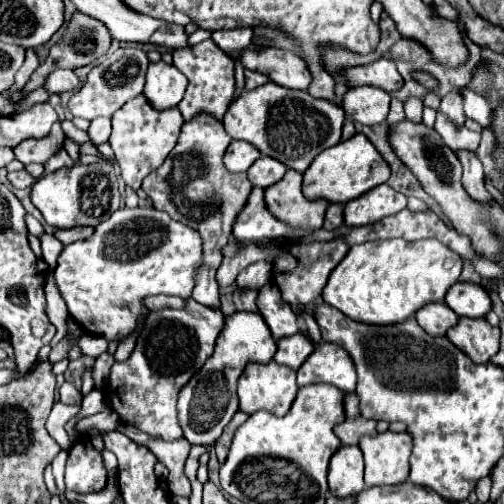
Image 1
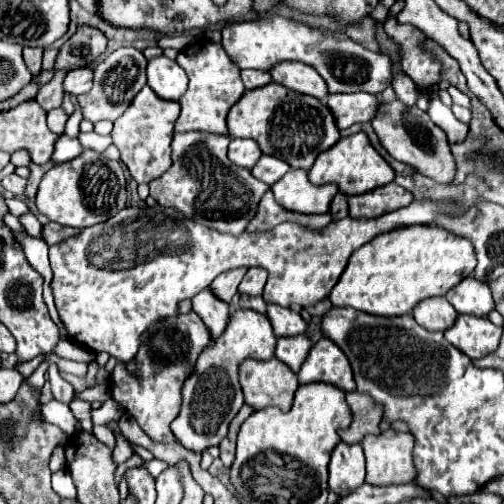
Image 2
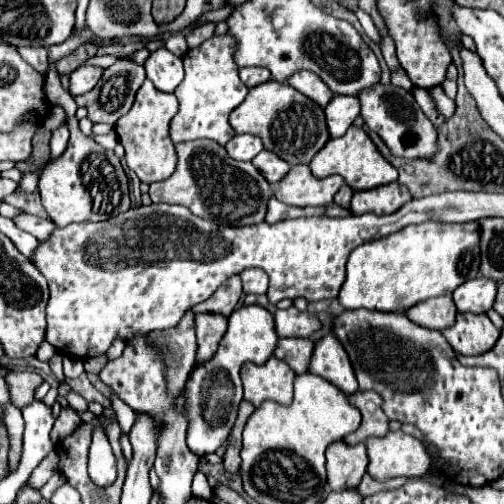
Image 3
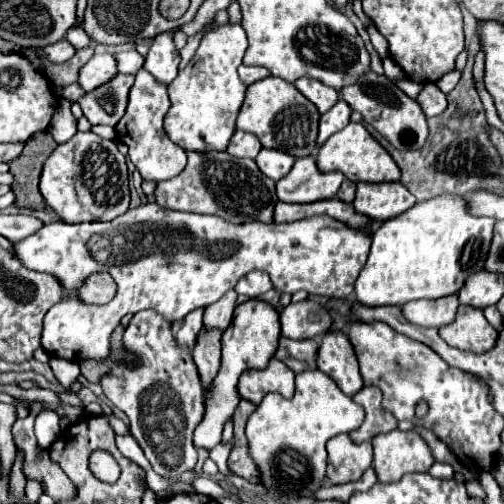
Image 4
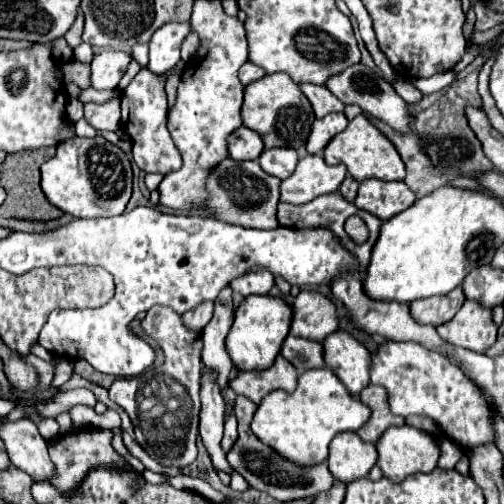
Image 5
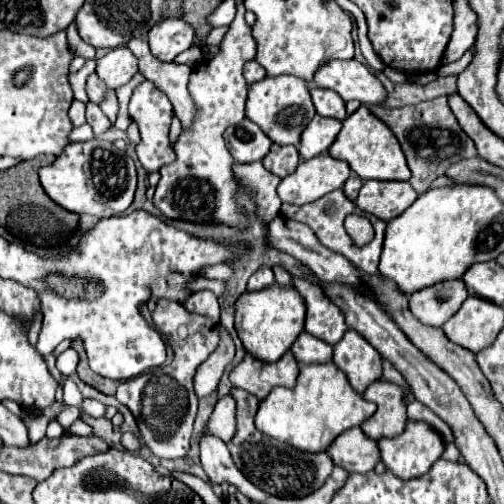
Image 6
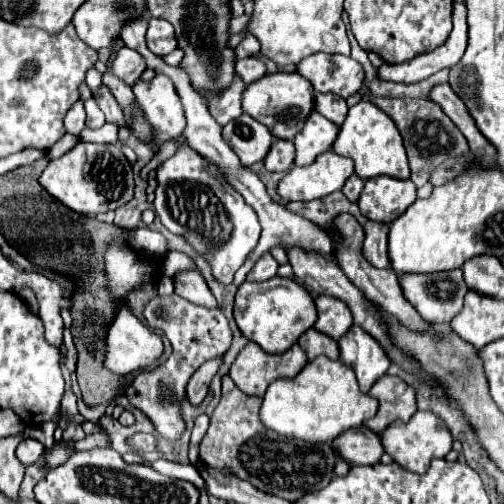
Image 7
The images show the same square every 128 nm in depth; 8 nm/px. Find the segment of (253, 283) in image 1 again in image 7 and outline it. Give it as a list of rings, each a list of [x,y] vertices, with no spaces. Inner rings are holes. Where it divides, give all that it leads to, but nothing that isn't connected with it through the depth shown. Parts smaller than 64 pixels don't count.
[[[264,252],[264,256],[260,256],[260,260],[256,260],[256,264],[252,266],[252,270],[248,272],[246,280],[248,282],[264,282],[276,276],[278,270],[278,262],[272,258],[270,252]]]

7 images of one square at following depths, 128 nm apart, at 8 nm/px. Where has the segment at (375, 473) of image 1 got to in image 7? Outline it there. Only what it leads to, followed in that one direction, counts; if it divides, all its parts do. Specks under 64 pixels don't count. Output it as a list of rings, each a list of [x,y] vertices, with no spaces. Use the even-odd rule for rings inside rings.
[[[418,410],[412,420],[408,420],[408,424],[392,424],[392,428],[386,428],[382,432],[382,444],[394,462],[408,468],[410,472],[424,474],[432,458],[444,458],[452,450],[452,434],[442,418],[434,416],[432,412]]]

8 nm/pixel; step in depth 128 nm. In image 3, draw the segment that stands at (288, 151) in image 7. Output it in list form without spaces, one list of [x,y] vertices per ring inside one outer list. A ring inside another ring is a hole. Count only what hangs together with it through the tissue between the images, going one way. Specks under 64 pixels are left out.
[[[262,150],[254,160],[252,164],[262,172],[262,176],[270,182],[270,184],[276,184],[280,178],[284,178],[290,170],[290,164],[286,160],[280,160],[276,154],[268,152],[268,150]]]

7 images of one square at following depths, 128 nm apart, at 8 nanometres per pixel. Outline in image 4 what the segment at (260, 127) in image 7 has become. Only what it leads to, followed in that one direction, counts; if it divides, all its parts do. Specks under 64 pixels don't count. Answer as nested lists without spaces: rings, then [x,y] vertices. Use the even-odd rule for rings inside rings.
[[[236,130],[226,152],[230,156],[236,156],[236,158],[256,158],[260,150],[262,150],[262,144],[254,134]]]

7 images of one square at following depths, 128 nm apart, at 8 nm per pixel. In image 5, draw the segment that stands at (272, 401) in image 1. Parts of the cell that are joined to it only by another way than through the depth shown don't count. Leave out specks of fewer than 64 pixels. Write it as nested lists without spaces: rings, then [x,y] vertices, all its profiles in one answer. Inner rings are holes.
[[[278,356],[276,362],[272,364],[272,368],[268,368],[268,370],[262,370],[262,372],[240,370],[238,376],[234,380],[230,380],[230,388],[236,394],[248,396],[252,402],[260,404],[260,400],[276,388],[292,392],[296,388],[296,378],[298,378],[296,368],[292,364],[288,364],[288,360],[284,360],[284,356]]]

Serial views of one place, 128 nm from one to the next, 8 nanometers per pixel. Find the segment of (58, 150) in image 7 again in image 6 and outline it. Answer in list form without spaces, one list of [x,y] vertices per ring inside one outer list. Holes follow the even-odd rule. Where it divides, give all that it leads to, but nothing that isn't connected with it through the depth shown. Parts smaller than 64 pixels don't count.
[[[88,124],[78,126],[68,134],[68,142],[82,142],[82,140],[90,140],[90,138],[94,138],[94,134],[92,134],[92,128],[88,128]]]

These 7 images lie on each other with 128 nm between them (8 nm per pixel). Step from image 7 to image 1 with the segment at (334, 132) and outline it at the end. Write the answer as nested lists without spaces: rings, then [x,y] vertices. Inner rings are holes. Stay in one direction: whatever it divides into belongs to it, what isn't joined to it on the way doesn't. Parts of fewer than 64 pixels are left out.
[[[358,86],[344,94],[342,98],[346,120],[360,122],[360,124],[382,124],[388,116],[390,94],[372,88],[372,86]]]

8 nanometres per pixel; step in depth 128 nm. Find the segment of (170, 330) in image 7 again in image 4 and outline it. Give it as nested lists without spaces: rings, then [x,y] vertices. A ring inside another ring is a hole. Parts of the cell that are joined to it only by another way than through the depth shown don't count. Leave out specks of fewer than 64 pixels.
[[[152,310],[134,314],[124,332],[124,346],[126,350],[122,362],[116,364],[100,382],[106,398],[130,418],[130,434],[138,440],[152,468],[160,468],[160,476],[166,476],[162,468],[174,468],[174,476],[194,470],[196,446],[192,444],[192,434],[196,424],[200,424],[200,416],[204,416],[204,388],[192,360],[192,350],[176,344],[170,332],[170,322]]]

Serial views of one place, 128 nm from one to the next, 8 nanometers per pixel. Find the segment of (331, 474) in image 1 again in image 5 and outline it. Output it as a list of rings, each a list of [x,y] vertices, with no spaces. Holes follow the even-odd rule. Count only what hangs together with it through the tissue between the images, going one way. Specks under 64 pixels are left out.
[[[340,432],[330,444],[328,468],[336,480],[352,482],[364,478],[378,460],[376,446],[360,440],[356,432]]]

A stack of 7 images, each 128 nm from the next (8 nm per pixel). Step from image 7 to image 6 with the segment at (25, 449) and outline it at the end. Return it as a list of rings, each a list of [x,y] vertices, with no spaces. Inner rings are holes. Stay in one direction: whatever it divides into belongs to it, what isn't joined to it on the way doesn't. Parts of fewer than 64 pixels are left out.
[[[54,402],[50,408],[46,408],[46,410],[42,410],[42,412],[34,412],[34,414],[30,414],[30,416],[24,418],[24,424],[26,424],[26,428],[28,428],[28,438],[32,440],[32,444],[36,444],[36,442],[40,442],[40,440],[44,438],[48,422],[50,422],[52,416],[58,414],[60,410],[62,410],[62,406],[60,406],[58,402]]]

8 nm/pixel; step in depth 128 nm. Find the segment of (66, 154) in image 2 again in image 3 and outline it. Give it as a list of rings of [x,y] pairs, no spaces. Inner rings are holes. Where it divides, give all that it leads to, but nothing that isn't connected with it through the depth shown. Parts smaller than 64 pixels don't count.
[[[66,124],[58,126],[58,128],[52,132],[52,140],[50,140],[50,152],[52,152],[52,156],[50,156],[50,160],[58,158],[58,156],[60,156],[60,154],[66,150],[68,136],[70,136],[70,132],[68,132]],[[40,170],[36,174],[24,174],[22,180],[18,182],[18,192],[34,192],[36,190],[36,184],[38,184],[38,176],[40,176]]]

